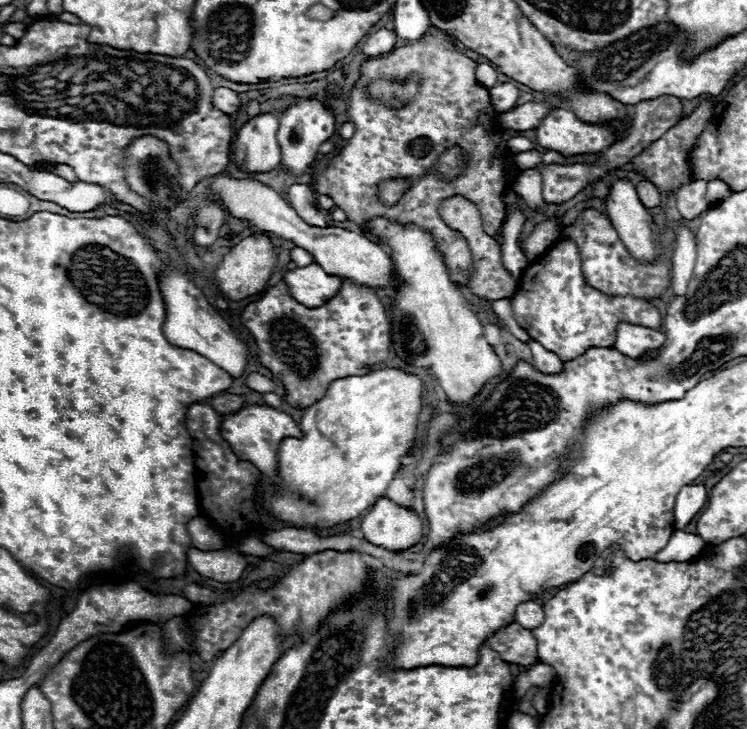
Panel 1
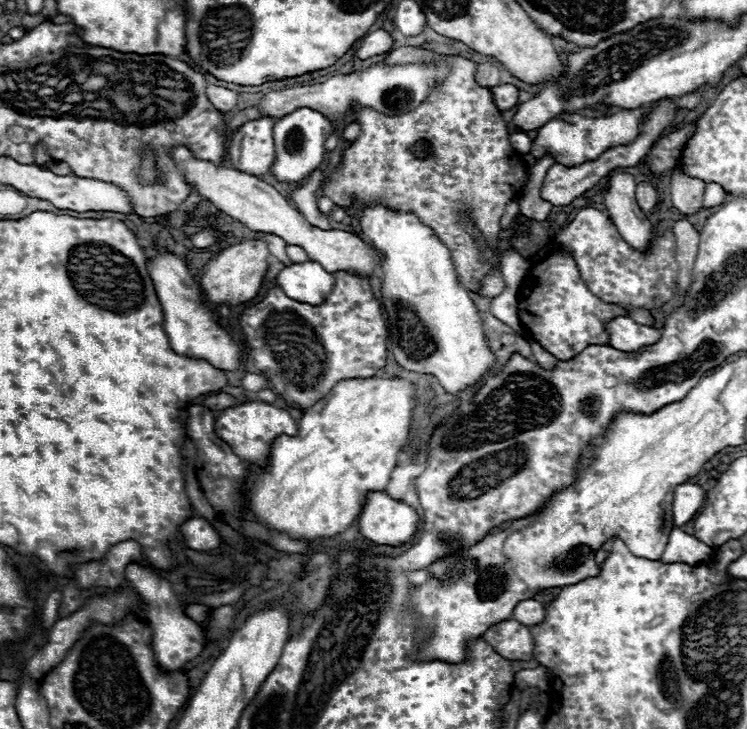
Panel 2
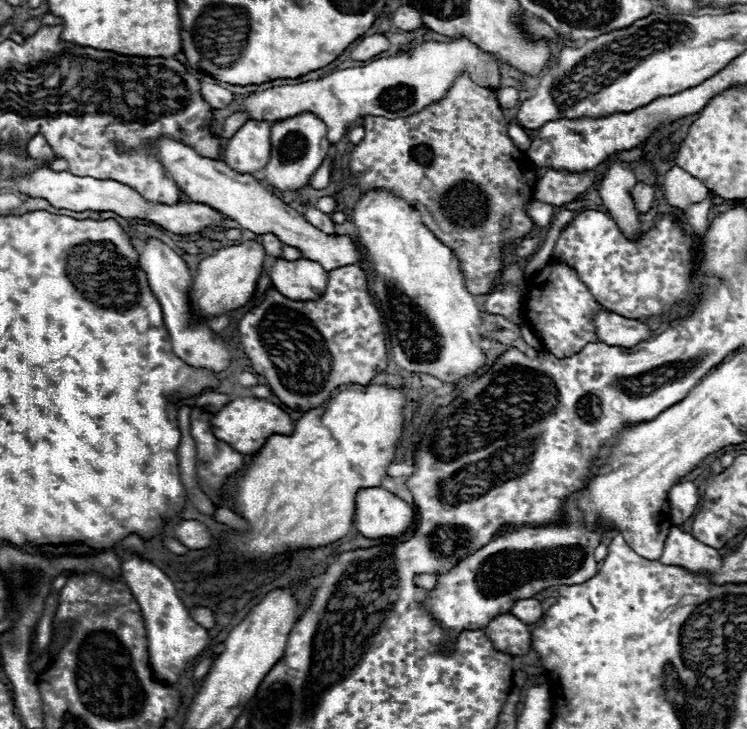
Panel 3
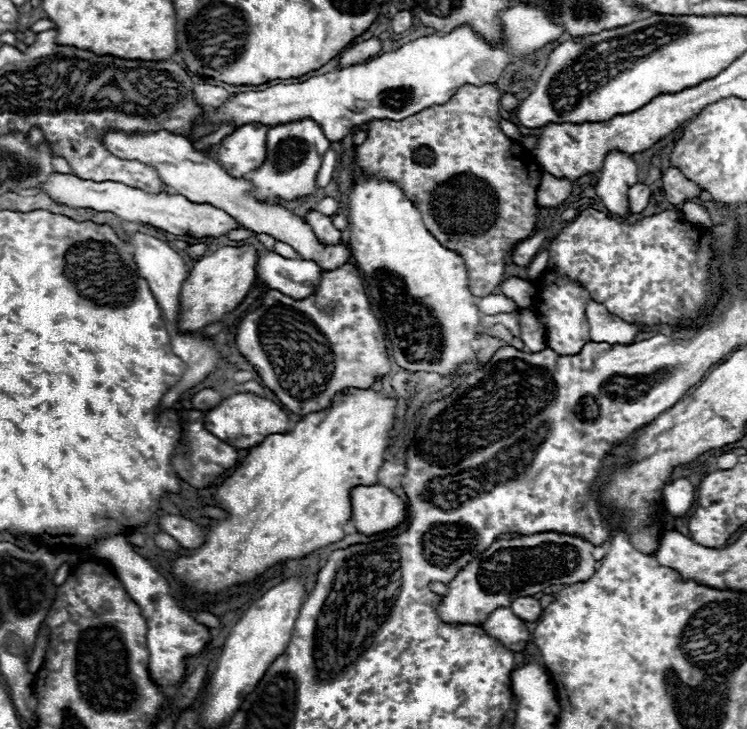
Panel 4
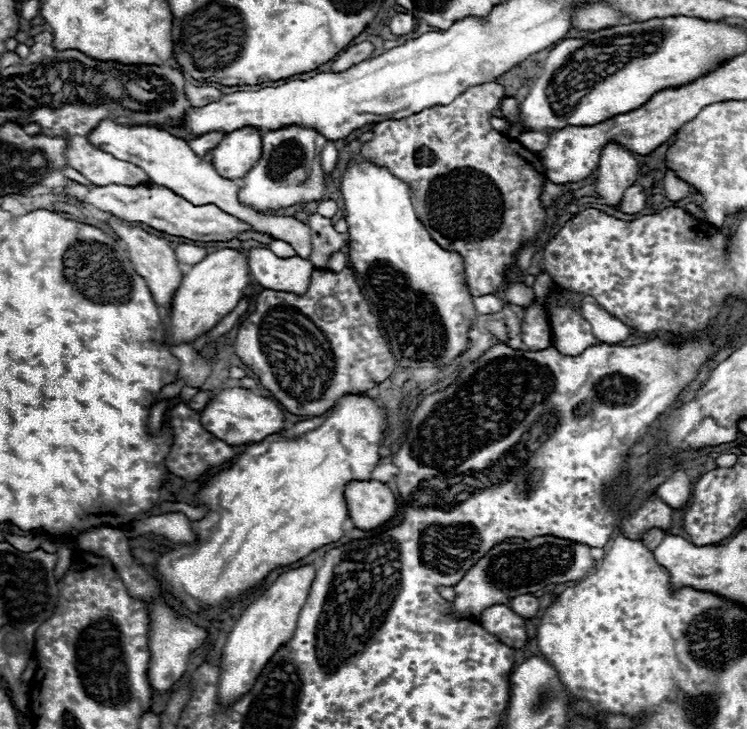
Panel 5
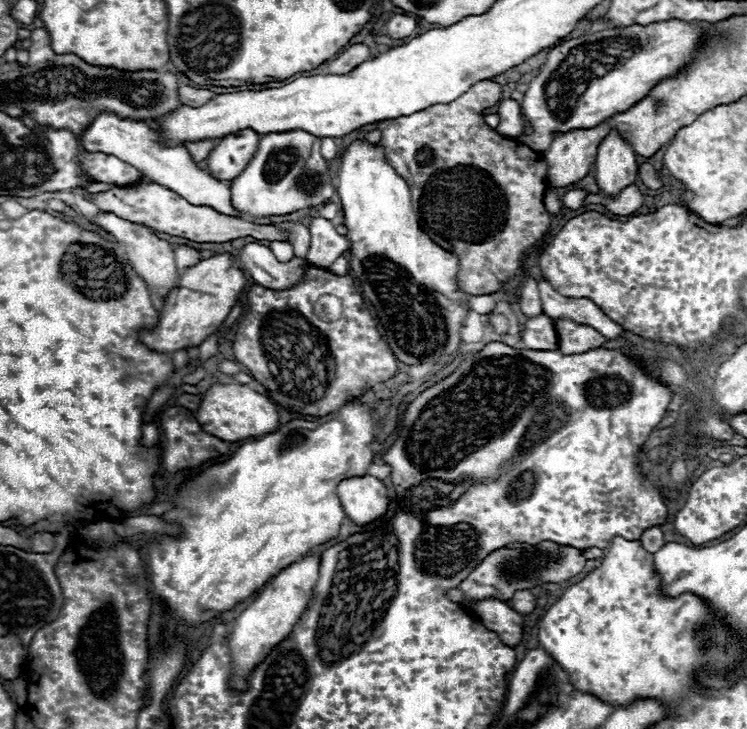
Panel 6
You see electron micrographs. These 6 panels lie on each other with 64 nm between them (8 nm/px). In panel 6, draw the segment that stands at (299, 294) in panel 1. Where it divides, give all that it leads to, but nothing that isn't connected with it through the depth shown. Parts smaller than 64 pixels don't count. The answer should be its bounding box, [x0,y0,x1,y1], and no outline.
[238,244,308,290]

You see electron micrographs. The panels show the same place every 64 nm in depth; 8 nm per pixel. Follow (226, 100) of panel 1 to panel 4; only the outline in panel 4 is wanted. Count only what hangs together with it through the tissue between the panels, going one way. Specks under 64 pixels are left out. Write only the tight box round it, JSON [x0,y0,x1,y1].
[194,84,230,106]

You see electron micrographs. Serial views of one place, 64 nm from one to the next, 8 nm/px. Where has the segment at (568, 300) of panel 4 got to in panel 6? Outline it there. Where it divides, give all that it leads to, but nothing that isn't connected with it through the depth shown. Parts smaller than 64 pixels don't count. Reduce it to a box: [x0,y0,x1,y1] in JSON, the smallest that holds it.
[554,318,606,354]

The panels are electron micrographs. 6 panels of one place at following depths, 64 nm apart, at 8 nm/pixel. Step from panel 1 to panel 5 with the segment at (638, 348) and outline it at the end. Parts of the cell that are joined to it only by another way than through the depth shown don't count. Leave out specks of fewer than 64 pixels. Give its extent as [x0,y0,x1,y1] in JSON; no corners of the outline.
[582,296,632,344]

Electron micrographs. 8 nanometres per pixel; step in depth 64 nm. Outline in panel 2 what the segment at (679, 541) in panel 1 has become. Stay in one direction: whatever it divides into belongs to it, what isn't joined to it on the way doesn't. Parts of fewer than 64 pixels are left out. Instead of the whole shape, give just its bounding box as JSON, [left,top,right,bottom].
[660,526,714,564]

